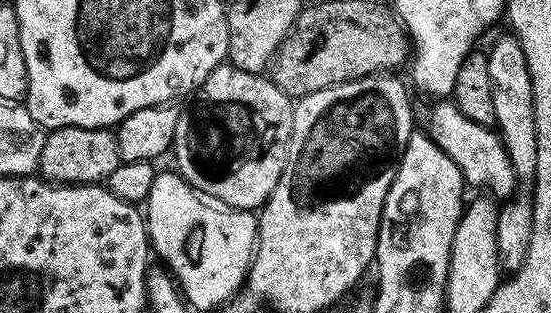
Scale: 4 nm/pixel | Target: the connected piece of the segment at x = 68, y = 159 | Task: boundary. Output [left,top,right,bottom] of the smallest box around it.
[40,126,121,184]

